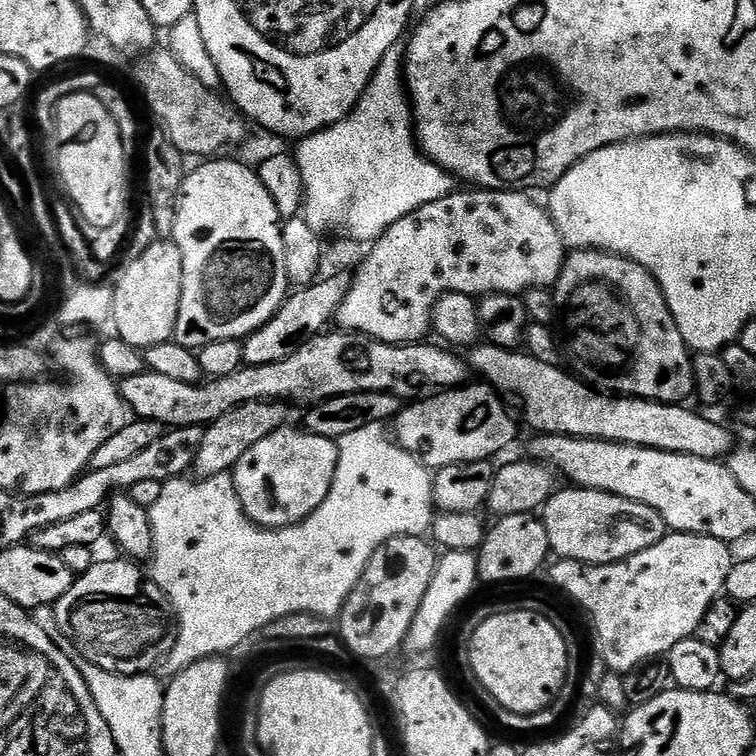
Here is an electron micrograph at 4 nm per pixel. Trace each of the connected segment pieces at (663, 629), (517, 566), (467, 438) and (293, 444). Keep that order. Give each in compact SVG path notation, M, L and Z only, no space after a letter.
M672 532L665 534L657 544L650 546L646 550L642 550L638 554L634 554L625 560L619 560L613 564L583 564L577 560L557 559L556 565L552 568L552 580L569 596L572 600L577 600L582 607L588 611L588 616L592 619L592 624L596 627L596 636L600 639L600 656L604 659L604 668L610 672L619 672L621 674L634 670L639 664L645 664L648 660L667 657L668 652L674 646L678 646L678 642L683 640L691 640L697 635L696 632L700 628L700 623L704 620L704 615L708 612L708 607L716 600L716 595L724 592L724 583L730 574L734 563L734 555L727 543L718 538L710 538L709 536L696 536L692 532Z
M514 514L501 516L495 523L485 531L484 541L478 549L476 571L479 579L488 584L508 584L511 580L524 580L534 575L550 556L543 519L536 514Z
M469 382L462 388L450 388L429 394L421 399L405 403L394 421L394 439L411 456L416 456L425 468L435 470L458 462L478 462L496 458L503 448L512 444L516 436L516 424L510 413L504 409L505 401L495 388L484 382Z
M291 426L271 432L262 442L254 442L230 473L242 510L261 528L285 528L302 522L326 502L338 470L339 449L335 440L303 430L295 432Z

